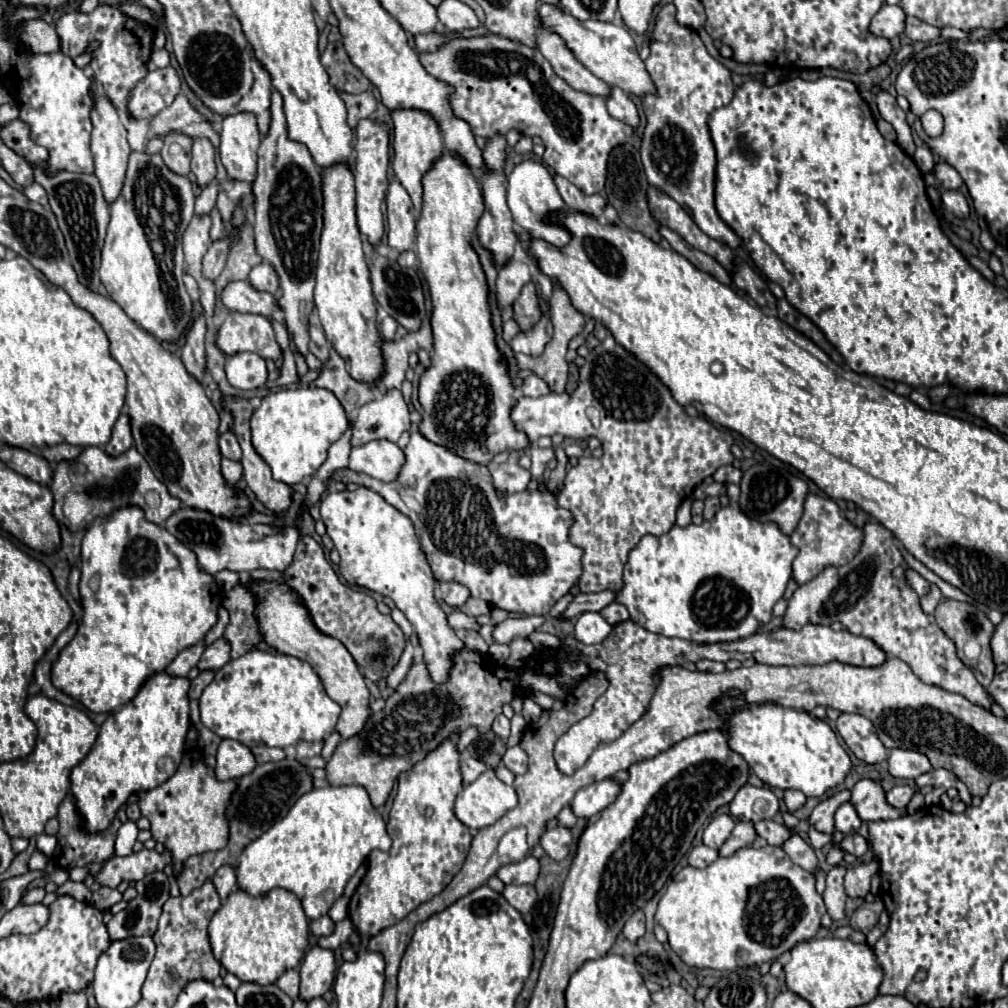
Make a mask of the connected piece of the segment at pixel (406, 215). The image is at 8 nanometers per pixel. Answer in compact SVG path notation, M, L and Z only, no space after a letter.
M394 179L386 191L388 207L388 245L398 251L408 251L414 245L416 217L412 213L412 201L406 189Z

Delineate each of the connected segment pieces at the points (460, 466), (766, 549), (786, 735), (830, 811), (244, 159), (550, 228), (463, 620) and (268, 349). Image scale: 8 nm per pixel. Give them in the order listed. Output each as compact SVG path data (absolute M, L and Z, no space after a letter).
M410 431L410 441L408 445L404 447L404 455L406 455L406 461L404 461L404 467L400 469L400 475L398 479L394 479L392 483L380 483L380 479L372 479L364 473L358 473L358 471L352 471L352 469L338 469L332 477L334 479L342 479L344 483L356 483L356 485L362 485L362 487L368 487L372 491L376 491L378 495L382 495L390 505L394 505L400 513L404 513L414 529L416 529L416 535L420 539L420 549L424 551L426 555L426 561L434 573L434 579L436 581L446 581L446 583L452 583L452 579L456 579L456 583L464 583L464 587L470 589L470 595L476 597L476 599L482 599L486 601L488 605L492 607L498 607L498 609L504 609L504 611L510 611L510 613L522 613L522 615L548 615L550 609L554 607L554 603L558 599L562 599L566 593L570 593L570 589L576 585L576 579L580 577L580 555L584 555L584 551L580 551L580 547L576 547L570 539L568 539L568 527L572 527L572 519L574 515L564 509L564 507L556 507L556 495L550 493L550 491L522 491L522 493L516 493L516 495L508 495L508 499L500 499L500 495L496 495L496 489L492 487L492 473L488 467L480 467L480 463L468 463L468 459L460 459L460 455L456 455L454 451L448 451L448 447L440 447L428 439L424 439L424 435L420 435L420 431Z
M726 483L730 503L702 525L674 525L660 537L646 535L630 553L624 569L624 587L616 601L626 605L630 619L652 633L666 637L688 639L694 643L720 643L750 637L760 625L772 619L774 605L784 597L786 585L792 579L792 563L798 555L790 537L772 521L754 521L740 511L740 487Z
M730 691L722 697L716 709L718 713L734 711L728 721L730 749L740 753L750 769L770 787L798 789L806 797L822 797L832 787L844 783L852 769L852 761L832 727L806 711L784 709L772 703L750 705L744 709L744 697L738 691Z
M840 791L836 793L834 797L818 803L810 815L810 825L816 829L816 831L822 831L822 833L828 833L832 835L834 833L834 811L846 803L850 799L850 791Z
M226 115L220 131L220 159L232 179L254 181L260 131L256 115Z
M526 159L522 163L518 163L512 173L508 175L508 207L512 211L512 217L514 217L514 223L522 229L526 229L528 233L532 233L534 237L538 239L544 239L546 243L554 245L554 247L562 247L568 243L570 235L566 229L562 227L556 227L556 225L550 225L546 223L546 215L552 213L552 211L558 211L558 209L564 209L564 201L552 181L552 175L548 173L548 169L540 163L540 161L534 161L534 159Z
M454 611L448 615L448 625L452 629L478 629L478 623L462 611Z
M228 313L224 321L218 325L216 347L224 355L252 351L264 359L280 357L280 347L276 343L274 329L264 315Z

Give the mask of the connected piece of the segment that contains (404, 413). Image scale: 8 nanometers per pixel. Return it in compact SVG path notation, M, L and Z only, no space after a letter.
M390 389L382 397L360 407L352 427L352 445L364 445L372 439L398 441L410 429L410 411L400 389Z

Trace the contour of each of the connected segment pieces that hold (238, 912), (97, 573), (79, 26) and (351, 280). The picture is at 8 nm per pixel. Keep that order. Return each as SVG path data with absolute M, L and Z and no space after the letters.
M234 889L228 899L222 903L222 907L214 913L210 925L208 925L210 945L214 951L214 957L240 981L254 981L258 985L270 985L276 983L276 979L288 971L294 969L308 947L308 919L304 915L304 909L300 905L300 899L286 889L272 889L270 893L262 897L252 897L244 889Z
M122 507L88 527L82 539L80 571L84 619L76 637L52 665L52 685L94 713L110 713L130 703L152 675L166 671L180 651L200 643L218 621L222 591L216 579L200 571L192 549L184 547L168 529L148 523L140 507Z
M100 5L92 13L68 13L62 15L56 21L56 31L62 43L62 53L76 59L78 55L88 53L88 47L92 41L98 41L98 47L90 53L90 73L98 87L102 87L102 93L112 101L112 105L130 115L128 111L128 99L132 97L132 87L148 75L148 59L152 55L152 43L154 43L154 29L152 25L124 15L120 9L110 5Z
M334 163L322 169L324 191L324 229L320 237L318 271L314 287L314 303L322 321L322 329L332 347L350 361L350 375L358 381L372 383L384 371L380 355L380 337L376 329L376 305L370 285L370 271L364 261L360 231L354 213L354 175L348 163Z

